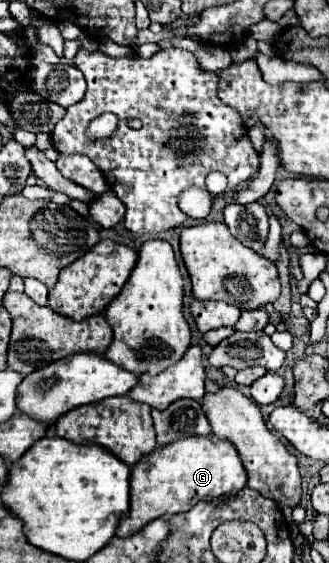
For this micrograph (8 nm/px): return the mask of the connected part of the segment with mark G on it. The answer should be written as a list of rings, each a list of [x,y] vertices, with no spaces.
[[[191,436],[185,440],[175,440],[155,450],[153,454],[143,456],[131,470],[131,508],[129,514],[119,522],[115,536],[131,536],[151,520],[185,512],[199,500],[233,496],[247,482],[245,468],[233,444],[211,436]]]

